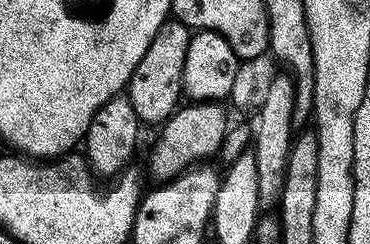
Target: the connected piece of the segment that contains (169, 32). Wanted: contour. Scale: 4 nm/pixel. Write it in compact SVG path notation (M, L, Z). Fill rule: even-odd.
M173 18L165 20L158 34L154 34L154 42L146 46L146 54L142 54L138 66L134 66L132 76L128 80L126 95L141 125L163 124L181 103L186 46L190 46L191 37L192 32L182 22Z

